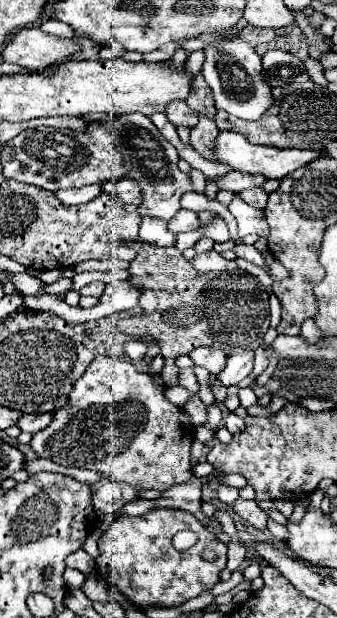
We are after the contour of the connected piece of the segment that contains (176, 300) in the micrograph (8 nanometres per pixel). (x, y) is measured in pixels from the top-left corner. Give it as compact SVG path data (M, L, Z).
M132 241L136 259L130 263L130 281L146 285L138 305L144 309L140 317L132 317L132 329L120 329L134 337L154 337L166 361L162 379L166 387L178 385L176 359L198 347L216 347L226 355L254 351L264 343L270 327L270 295L262 283L250 275L198 273L176 247L154 247L150 243Z

